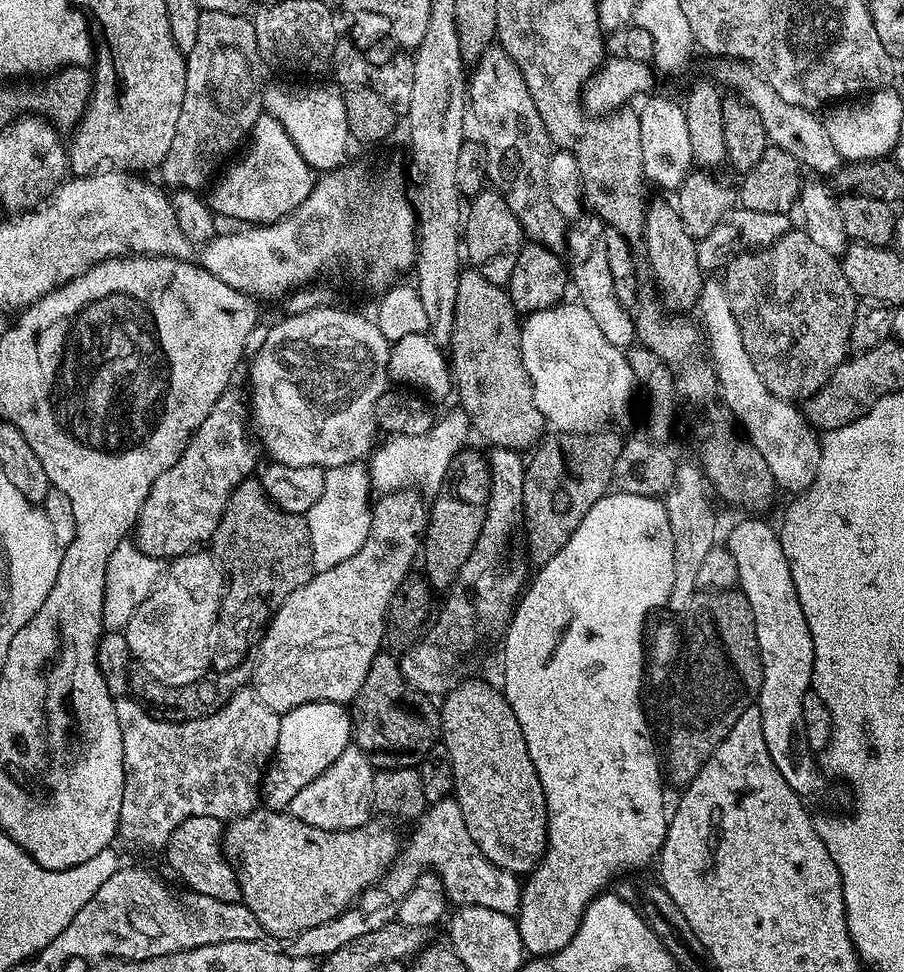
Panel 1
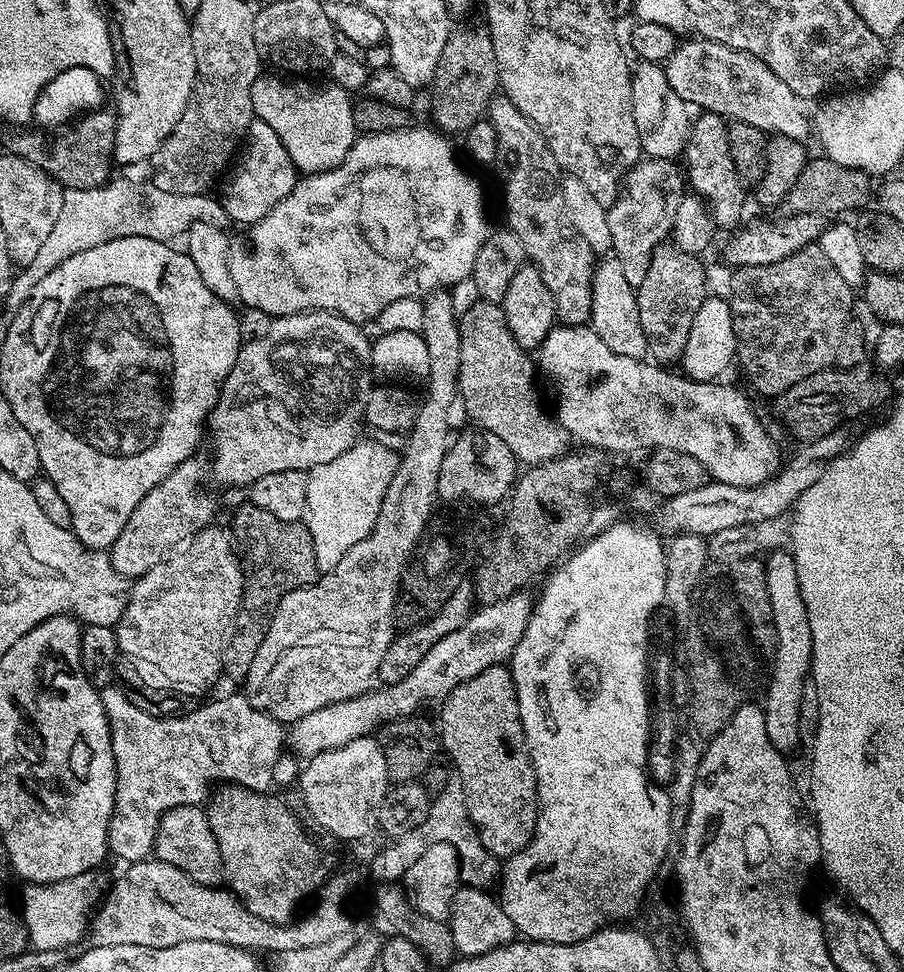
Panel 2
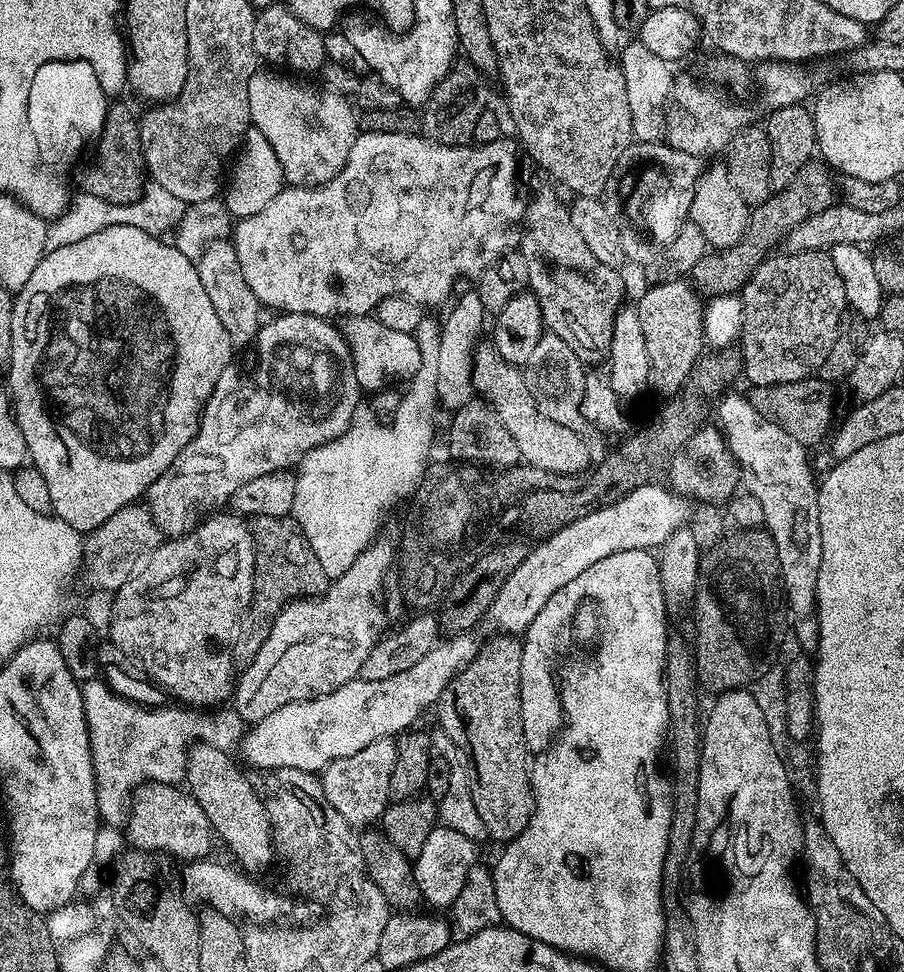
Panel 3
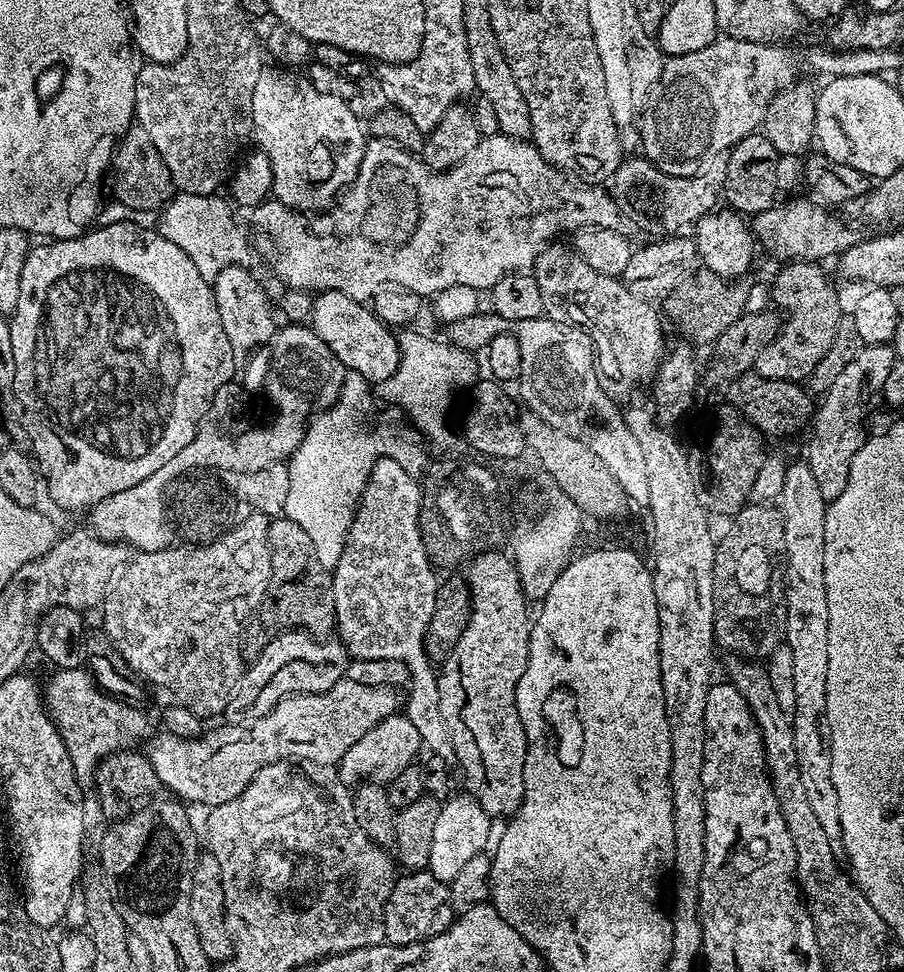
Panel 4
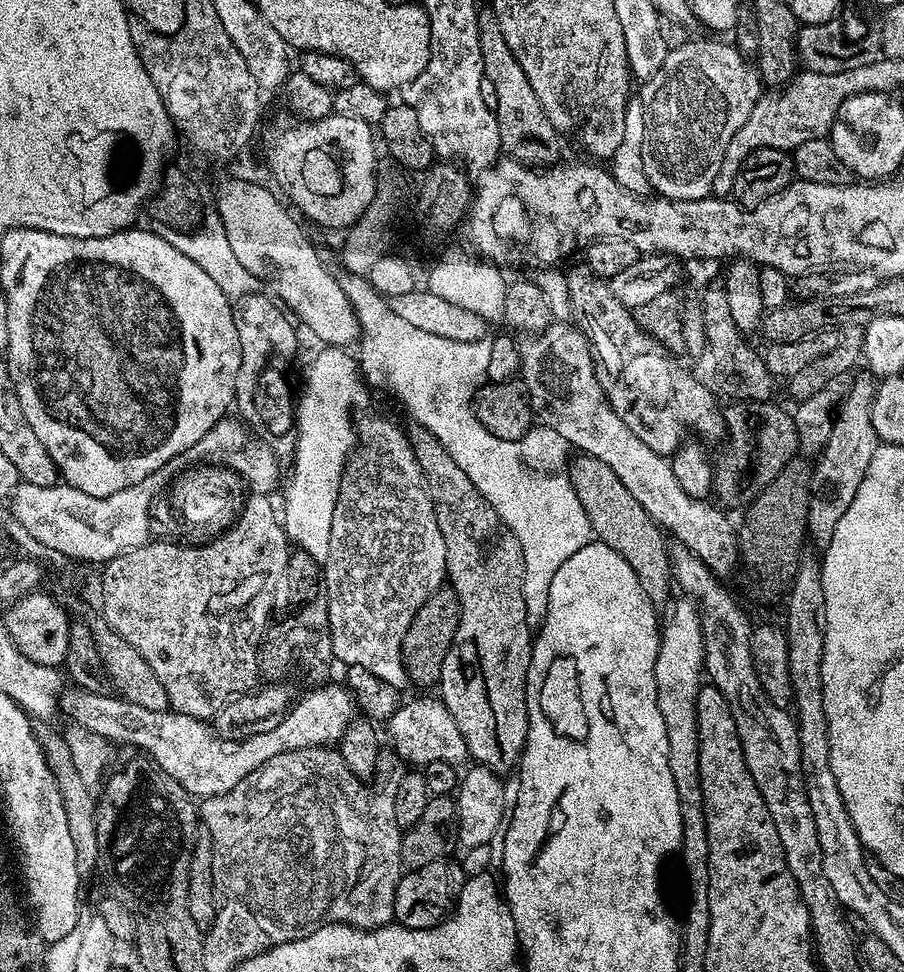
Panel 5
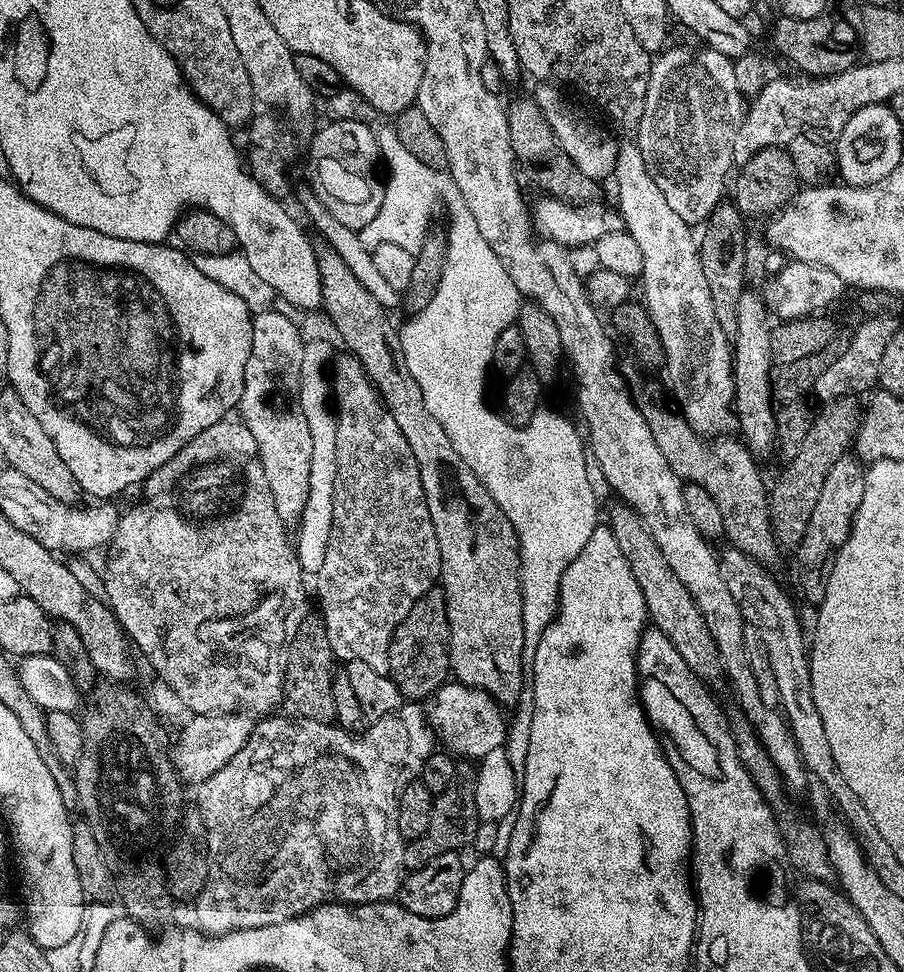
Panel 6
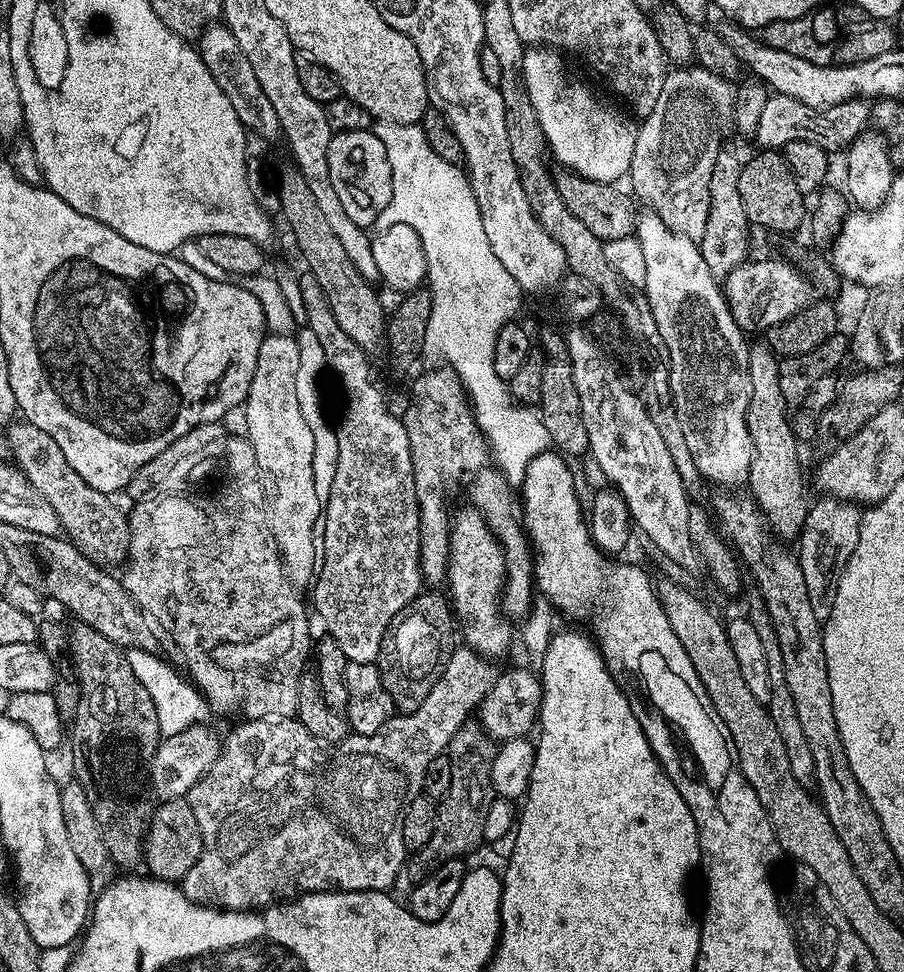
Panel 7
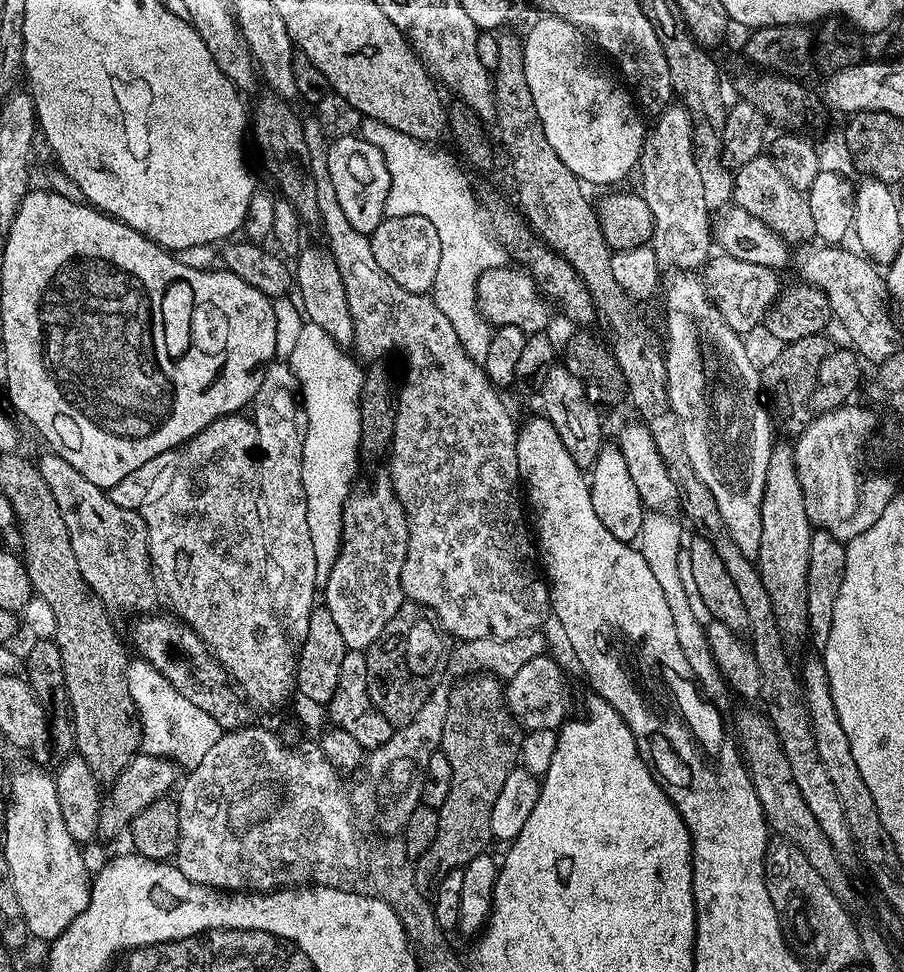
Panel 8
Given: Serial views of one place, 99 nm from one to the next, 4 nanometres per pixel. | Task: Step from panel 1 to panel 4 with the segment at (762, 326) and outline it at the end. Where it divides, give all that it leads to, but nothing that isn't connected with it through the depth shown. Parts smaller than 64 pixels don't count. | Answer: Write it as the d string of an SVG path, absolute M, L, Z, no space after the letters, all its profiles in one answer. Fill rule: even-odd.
M788 262L783 265L788 276L800 276L797 280L780 280L772 288L777 309L785 308L792 317L780 325L780 333L754 357L754 371L767 380L807 381L808 375L822 362L842 315L840 296L836 288L820 273L821 265L816 262ZM780 307L780 308L779 308Z

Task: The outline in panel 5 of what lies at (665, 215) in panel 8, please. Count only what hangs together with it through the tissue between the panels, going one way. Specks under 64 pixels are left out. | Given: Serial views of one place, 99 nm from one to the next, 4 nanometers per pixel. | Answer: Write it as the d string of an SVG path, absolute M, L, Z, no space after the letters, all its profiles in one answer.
M692 38L686 44L669 51L666 62L662 62L662 70L658 70L658 74L654 74L654 78L643 81L641 88L644 89L638 93L638 99L644 111L644 125L646 126L646 134L642 142L642 166L646 170L646 178L649 185L653 189L657 188L660 191L657 193L666 200L702 200L706 196L713 195L715 179L718 177L719 168L722 166L727 143L734 137L735 132L741 129L742 124L746 122L746 118L750 117L750 112L753 110L754 104L758 102L762 95L760 73L750 63L749 57L737 50L735 43L728 42L728 44L723 44L720 41L723 39L712 39L716 40L694 40Z

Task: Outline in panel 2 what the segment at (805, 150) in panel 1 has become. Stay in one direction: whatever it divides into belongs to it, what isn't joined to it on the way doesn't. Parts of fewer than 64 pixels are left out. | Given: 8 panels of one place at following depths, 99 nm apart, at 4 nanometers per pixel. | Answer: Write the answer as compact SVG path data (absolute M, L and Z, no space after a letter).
M703 38L690 39L685 39L685 44L684 41L677 43L676 48L662 64L666 82L670 82L670 90L674 90L678 98L685 100L693 109L713 112L724 117L725 121L746 122L750 126L758 126L758 130L765 134L794 138L801 142L807 141L808 135L813 135L814 124L800 105L803 104L801 97L796 96L794 90L790 90L790 86L786 86L786 82L782 82L782 78L778 78L778 74L774 74L770 66L766 66L766 62L754 58L754 54L740 52L722 42Z

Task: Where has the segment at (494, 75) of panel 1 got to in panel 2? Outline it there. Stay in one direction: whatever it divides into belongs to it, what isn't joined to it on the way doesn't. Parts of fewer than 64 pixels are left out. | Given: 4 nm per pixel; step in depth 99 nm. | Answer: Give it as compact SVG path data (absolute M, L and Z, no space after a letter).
M496 94L488 103L487 120L493 124L497 135L497 156L494 169L500 175L500 184L504 187L504 208L508 211L507 227L522 242L525 257L542 274L542 282L546 282L546 290L554 294L554 306L557 317L564 324L583 325L591 317L591 290L594 267L594 254L590 246L586 246L586 238L574 230L570 218L566 214L566 202L562 202L562 190L557 176L554 154L537 130L528 120L528 116L510 102L503 94Z

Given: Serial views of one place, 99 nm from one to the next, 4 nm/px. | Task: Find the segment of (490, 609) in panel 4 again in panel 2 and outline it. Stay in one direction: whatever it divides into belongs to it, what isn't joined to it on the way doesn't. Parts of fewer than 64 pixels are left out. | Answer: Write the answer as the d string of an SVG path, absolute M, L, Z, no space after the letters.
M495 664L482 670L482 674L474 674L470 682L462 682L449 696L444 697L439 708L438 740L443 751L444 748L448 751L447 759L460 779L459 788L465 794L466 810L470 814L476 833L480 835L482 846L486 846L486 850L490 850L490 854L498 858L518 854L518 850L525 848L532 840L536 829L538 805L536 775L532 769L532 759L528 756L528 743L524 737L511 667Z

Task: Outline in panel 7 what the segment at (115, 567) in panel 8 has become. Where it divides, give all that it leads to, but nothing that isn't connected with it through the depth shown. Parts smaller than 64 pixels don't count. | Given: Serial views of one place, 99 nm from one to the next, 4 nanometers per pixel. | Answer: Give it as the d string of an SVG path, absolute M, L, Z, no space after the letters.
M23 418L7 425L8 441L12 451L11 459L24 477L54 506L54 514L58 514L58 522L66 533L67 539L76 545L82 554L89 556L95 564L101 566L123 565L128 554L130 530L127 515L112 505L113 497L106 492L94 490L66 462L66 454L58 447L58 442L46 434L46 430L38 430L38 426Z

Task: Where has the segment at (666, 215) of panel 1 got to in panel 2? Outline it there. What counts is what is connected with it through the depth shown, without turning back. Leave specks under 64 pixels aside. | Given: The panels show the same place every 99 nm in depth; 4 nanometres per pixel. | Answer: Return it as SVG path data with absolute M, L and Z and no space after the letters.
M665 242L654 250L646 278L635 287L639 321L645 334L647 351L657 365L675 365L686 350L690 326L693 325L694 314L702 305L706 295L704 287L708 284L702 261L700 256L692 256L675 244Z

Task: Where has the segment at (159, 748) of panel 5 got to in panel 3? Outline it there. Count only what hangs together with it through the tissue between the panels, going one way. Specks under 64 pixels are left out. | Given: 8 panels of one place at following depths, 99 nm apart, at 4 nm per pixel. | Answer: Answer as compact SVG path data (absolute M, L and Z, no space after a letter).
M452 634L432 645L426 654L410 670L402 670L402 674L394 674L394 678L382 678L382 682L370 682L359 678L351 680L346 686L338 686L325 696L313 700L303 700L282 706L282 710L274 710L266 718L251 725L245 731L243 740L238 745L238 752L244 755L245 765L253 764L256 768L293 768L303 772L319 773L330 762L338 758L346 758L350 754L358 754L358 750L370 746L370 742L378 742L385 738L395 738L401 732L407 732L412 724L428 707L439 701L440 695L453 678L475 658L478 651L478 640L472 634Z

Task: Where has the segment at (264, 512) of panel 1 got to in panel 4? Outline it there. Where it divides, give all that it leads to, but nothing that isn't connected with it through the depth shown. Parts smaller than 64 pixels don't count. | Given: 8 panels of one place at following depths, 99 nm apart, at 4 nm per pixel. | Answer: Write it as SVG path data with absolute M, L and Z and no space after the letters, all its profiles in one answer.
M286 515L269 519L266 527L272 577L268 592L259 608L252 613L242 637L242 655L248 662L256 660L260 651L279 633L299 630L324 638L336 626L332 574L330 569L322 566L306 530L302 530L298 522L290 522Z

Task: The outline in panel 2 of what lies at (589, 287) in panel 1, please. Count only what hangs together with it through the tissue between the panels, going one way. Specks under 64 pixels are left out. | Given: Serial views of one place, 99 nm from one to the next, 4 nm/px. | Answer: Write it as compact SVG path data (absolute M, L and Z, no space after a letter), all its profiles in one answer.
M610 254L599 259L593 267L591 296L590 326L602 338L602 342L614 353L634 360L643 359L648 351L639 321L635 287L629 284L620 260L615 255Z

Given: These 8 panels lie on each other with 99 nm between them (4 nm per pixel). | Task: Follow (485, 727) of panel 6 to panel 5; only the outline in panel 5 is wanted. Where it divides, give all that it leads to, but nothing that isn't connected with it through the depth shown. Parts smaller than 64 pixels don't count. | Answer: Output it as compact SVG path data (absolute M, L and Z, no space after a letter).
M424 696L421 700L412 700L401 703L399 710L393 714L386 722L388 728L388 736L392 739L392 748L404 760L409 760L409 765L423 766L430 762L450 762L453 766L459 765L459 760L467 761L469 759L468 747L462 738L462 734L458 730L458 722L454 722L454 718L450 714L450 710L446 710L446 706L438 698L432 700L428 696Z

